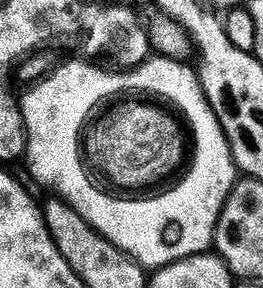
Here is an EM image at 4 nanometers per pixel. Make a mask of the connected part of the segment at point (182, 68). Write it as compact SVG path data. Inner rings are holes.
M152 55L152 56L149 56L149 58L148 58L148 60L147 60L147 61L144 61L144 62L142 62L142 63L141 63L141 65L136 65L136 66L135 66L135 67L134 67L134 68L133 68L133 69L126 69L126 70L123 70L123 71L117 71L117 70L116 70L116 69L115 69L115 68L112 68L112 67L105 67L105 66L104 66L104 65L103 65L103 64L100 64L100 63L93 63L93 62L92 62L92 61L91 61L91 60L88 60L88 59L83 59L83 60L84 60L84 61L68 61L68 62L66 62L66 63L65 63L65 65L60 65L60 66L58 66L58 67L57 67L57 69L56 69L56 66L55 66L55 68L53 68L53 69L52 69L52 70L51 70L51 72L49 72L49 73L48 73L48 74L47 74L47 75L45 75L45 76L43 76L43 77L41 77L41 78L40 78L40 80L39 80L39 81L37 81L37 82L35 82L35 84L33 84L33 85L32 85L32 86L31 86L31 88L29 88L29 89L32 89L32 90L30 90L30 91L29 91L29 93L28 93L28 94L26 94L26 95L25 95L25 97L24 97L24 98L23 98L23 97L22 97L22 96L21 96L21 97L20 97L20 98L19 98L19 101L18 101L18 104L19 104L19 107L20 107L20 113L21 113L21 114L22 114L22 116L23 116L23 117L24 117L24 131L25 131L25 134L26 134L26 162L27 162L27 161L28 161L28 169L29 169L29 171L30 171L30 172L32 172L32 177L33 177L33 179L34 179L34 180L36 180L36 181L37 181L37 183L38 183L38 184L40 184L40 185L45 185L45 187L46 187L46 188L48 188L48 189L53 189L53 191L54 191L54 192L56 192L56 193L53 193L53 194L55 194L55 196L56 196L56 197L57 197L57 198L59 198L59 200L62 200L62 201L65 201L65 202L66 202L66 203L67 203L67 205L69 205L69 206L70 206L70 207L74 207L74 211L78 211L78 215L82 215L82 219L86 219L86 223L90 223L90 227L94 227L94 231L98 231L98 232L99 232L99 233L100 233L100 234L102 234L102 235L103 235L103 237L104 237L104 238L106 238L106 240L107 240L107 241L109 241L109 242L110 242L110 243L114 243L114 247L118 247L118 248L119 248L119 249L121 249L121 250L122 250L122 252L123 252L123 253L125 253L125 254L126 254L126 256L127 256L127 257L130 257L130 258L132 258L132 260L133 260L133 261L135 261L135 262L136 262L136 264L137 264L137 265L139 265L139 266L141 266L141 267L143 267L143 268L144 268L144 269L145 269L145 270L148 270L148 271L155 271L155 270L158 270L158 269L160 269L160 268L162 268L162 266L163 266L163 265L169 265L169 264L170 264L170 263L174 263L174 262L175 262L175 261L181 261L181 260L182 260L182 259L186 259L186 258L187 258L187 257L199 257L199 256L200 256L200 254L201 254L201 253L206 253L206 252L209 252L209 250L211 250L211 249L212 249L212 248L213 248L213 245L214 245L214 242L215 242L215 240L216 240L216 224L217 224L217 223L218 223L218 219L219 219L219 218L220 218L220 212L221 212L221 211L222 211L222 207L223 207L223 206L224 206L224 204L225 204L225 203L226 203L226 199L227 199L227 198L228 198L228 196L229 196L229 195L230 195L230 191L231 191L231 190L232 190L232 189L233 189L233 187L235 187L235 186L236 186L236 183L237 183L237 180L238 180L238 170L237 170L237 167L236 167L236 161L235 161L235 159L233 159L233 158L232 158L232 152L231 152L231 151L230 151L230 143L229 143L229 142L228 142L228 140L227 140L227 139L226 139L226 135L225 135L225 134L224 134L224 129L223 129L223 128L222 128L222 126L220 126L220 121L219 121L219 120L218 120L218 119L217 119L217 118L216 118L216 113L215 113L215 112L214 112L214 110L213 110L213 109L212 109L212 102L210 102L210 101L208 101L208 100L207 100L207 99L206 99L206 95L205 95L205 94L204 94L204 91L203 91L203 87L202 87L202 86L200 86L200 82L199 82L199 81L198 81L198 80L197 80L197 74L196 74L196 73L195 73L195 72L194 72L194 69L193 69L193 66L192 66L192 65L191 65L191 64L188 64L188 63L185 63L185 62L183 62L183 61L175 61L175 60L174 60L174 59L170 59L170 58L169 58L169 57L162 57L162 56L159 56L159 55ZM119 93L128 93L128 94L124 94L124 95L148 95L148 94L144 94L144 93L153 93L153 95L154 95L154 96L156 96L156 97L165 97L165 99L166 99L166 100L168 100L168 101L173 101L173 103L174 103L174 104L176 104L176 105L177 105L177 107L178 107L178 108L180 108L180 109L181 109L181 111L182 111L182 112L184 112L184 117L185 117L185 118L184 118L184 117L183 117L183 120L184 120L184 121L185 121L185 122L186 122L186 125L187 125L187 121L186 121L186 120L188 120L188 125L189 125L189 126L188 126L188 125L187 125L187 128L188 128L188 129L189 129L189 130L190 130L190 137L191 137L191 140L192 140L192 137L193 137L193 139L194 139L194 140L196 140L196 150L194 150L194 151L193 151L193 153L192 153L192 150L191 150L191 153L190 153L190 164L189 164L189 165L188 165L188 166L187 166L187 169L188 169L188 168L189 168L189 169L188 169L188 174L186 174L186 173L187 173L187 169L186 169L186 172L185 172L185 173L184 173L184 174L183 174L183 176L181 176L181 177L180 177L180 178L179 178L179 180L177 180L177 181L176 181L176 182L175 182L175 184L176 184L176 183L177 183L177 185L176 185L176 186L174 186L174 187L173 187L173 189L168 189L168 188L165 188L165 189L164 189L164 190L163 190L163 191L160 191L160 192L164 192L164 191L165 191L165 193L160 193L160 192L157 192L157 193L156 193L156 194L155 194L155 195L144 195L144 196L141 196L141 197L144 197L144 198L142 198L142 199L141 199L141 201L123 201L123 199L122 199L122 198L120 198L120 197L111 197L111 195L110 195L110 194L108 194L108 193L103 193L103 191L102 191L102 190L100 190L100 189L99 189L99 187L98 187L98 186L96 186L96 185L95 185L95 183L94 183L94 182L92 182L92 181L91 181L91 179L90 179L90 178L88 178L88 173L89 173L89 170L88 170L88 169L87 169L87 168L86 168L86 161L85 161L85 158L84 158L84 157L83 157L83 156L82 156L82 134L83 134L83 133L84 133L84 132L85 132L85 129L86 129L86 126L87 126L87 125L88 125L88 124L89 124L89 122L91 122L91 121L92 121L92 120L93 120L93 117L92 117L92 112L94 112L94 111L95 111L95 109L96 109L96 108L98 108L98 107L99 107L99 105L100 105L100 104L102 104L102 103L103 103L103 101L108 101L108 100L109 100L109 101L108 101L108 102L111 102L111 101L112 101L112 100L113 100L113 99L116 99L116 98L112 98L112 99L111 99L111 97L116 97L116 96L118 96L118 95L119 95Z

